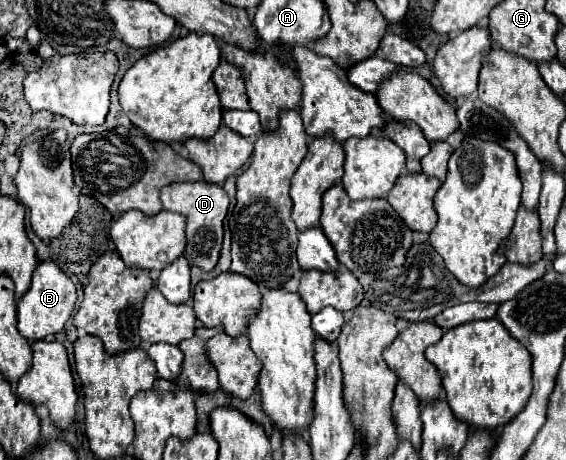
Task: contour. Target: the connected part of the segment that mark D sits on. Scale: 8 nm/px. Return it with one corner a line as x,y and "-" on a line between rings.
190,182
190,184
170,184
162,188
162,206
164,210
178,212
186,216
186,250
184,254
190,256
190,262
204,272
210,272
220,258
222,248
222,222
228,212
228,194
218,184
208,182

